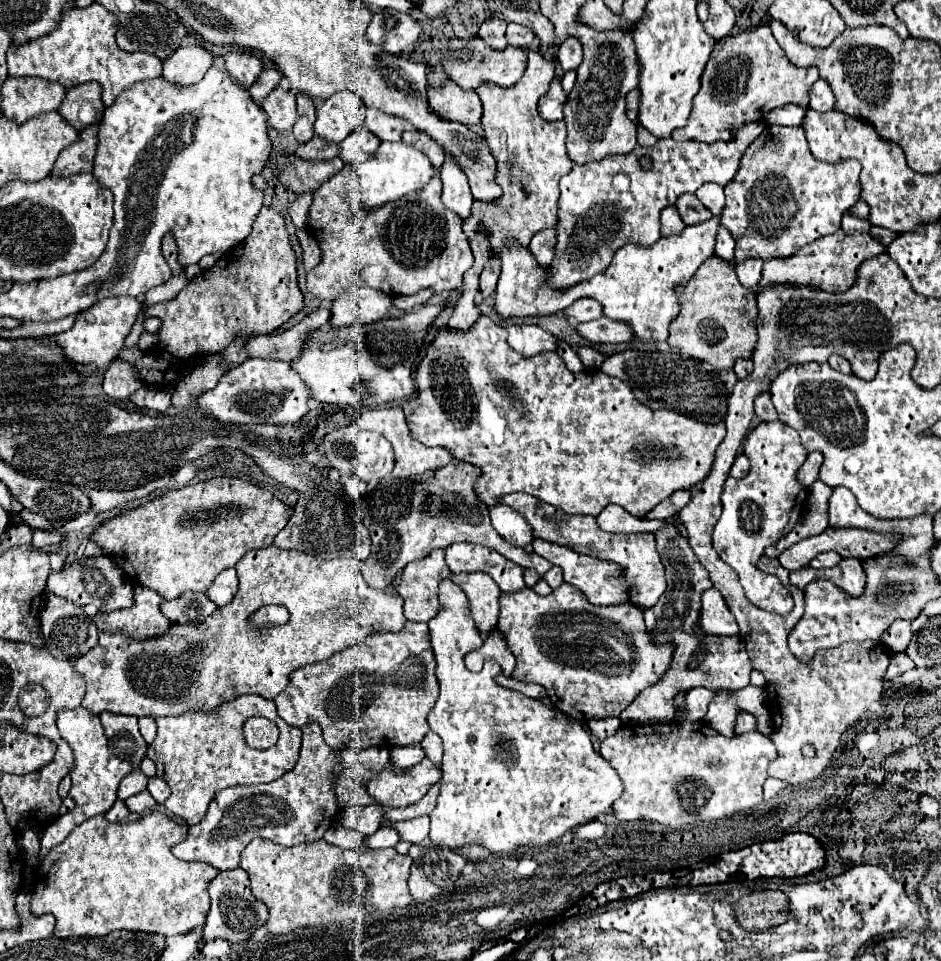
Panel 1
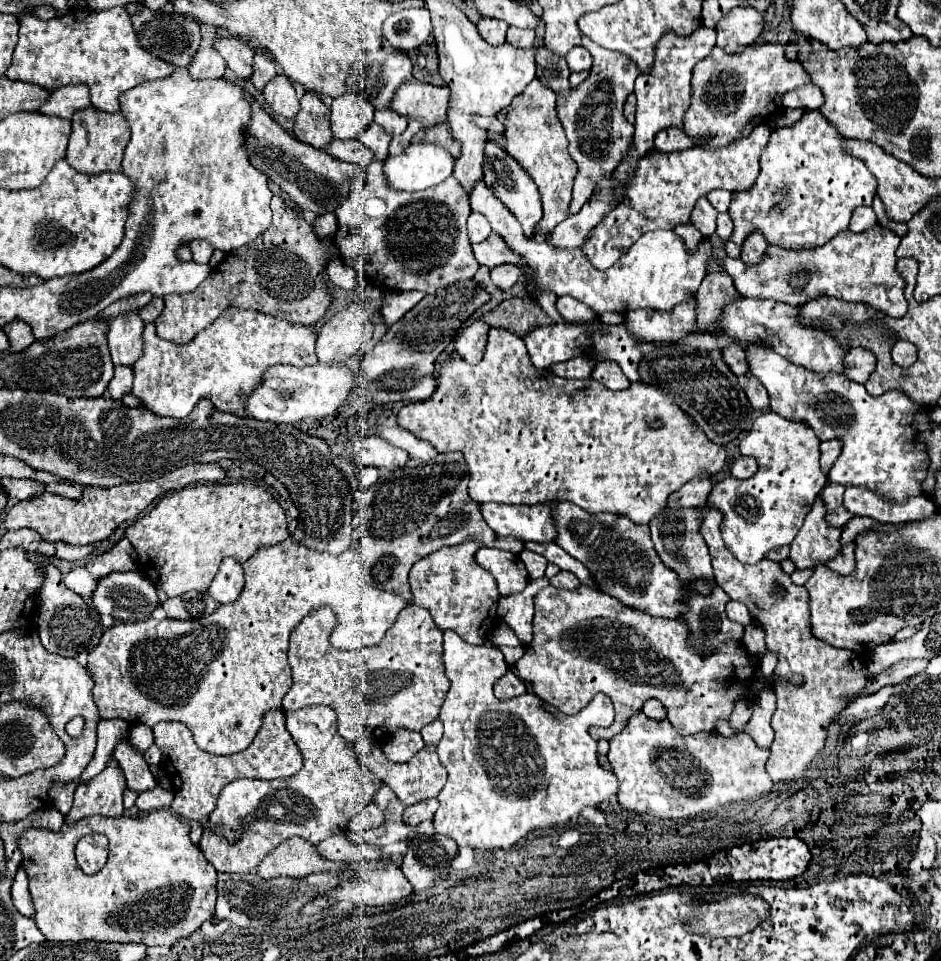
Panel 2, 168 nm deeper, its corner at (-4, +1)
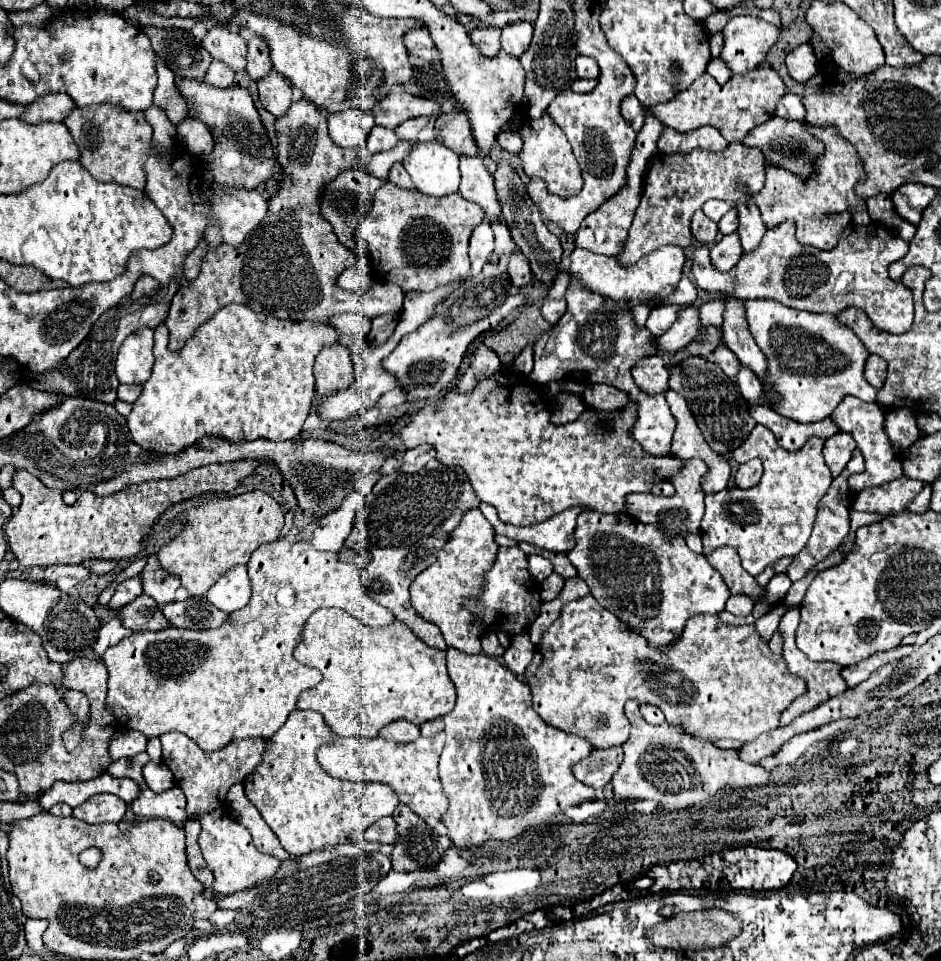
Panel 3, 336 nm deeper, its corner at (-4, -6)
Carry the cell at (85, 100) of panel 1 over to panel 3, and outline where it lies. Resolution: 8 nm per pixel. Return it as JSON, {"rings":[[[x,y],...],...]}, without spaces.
{"rings":[[[46,94],[26,106],[20,120],[36,124],[42,120],[62,122],[74,110],[74,102],[68,94]]]}

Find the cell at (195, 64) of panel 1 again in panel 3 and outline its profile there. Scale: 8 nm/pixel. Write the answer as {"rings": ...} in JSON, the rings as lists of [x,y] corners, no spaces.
{"rings":[[[212,60],[206,76],[204,76],[204,82],[208,82],[210,86],[216,86],[216,88],[230,88],[234,84],[234,70],[230,70],[230,66],[226,66],[224,62],[218,62],[218,60]]]}

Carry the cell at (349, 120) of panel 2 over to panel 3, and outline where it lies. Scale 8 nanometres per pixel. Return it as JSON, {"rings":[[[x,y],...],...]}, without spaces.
{"rings":[[[354,108],[328,116],[330,138],[340,148],[356,148],[364,144],[372,128],[374,128],[374,118],[364,110]]]}

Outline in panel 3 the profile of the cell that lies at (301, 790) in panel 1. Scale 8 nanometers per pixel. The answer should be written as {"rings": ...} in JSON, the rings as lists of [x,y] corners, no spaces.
{"rings":[[[294,710],[286,724],[268,738],[262,764],[244,782],[248,800],[258,808],[264,822],[292,856],[302,856],[336,844],[362,846],[362,842],[366,842],[366,828],[384,816],[392,816],[394,808],[400,804],[388,784],[356,784],[326,774],[316,760],[316,750],[334,738],[336,736],[326,726],[322,714]]]}

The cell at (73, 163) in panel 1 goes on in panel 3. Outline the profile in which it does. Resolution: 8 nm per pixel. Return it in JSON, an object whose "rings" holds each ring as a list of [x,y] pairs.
{"rings":[[[98,104],[72,110],[64,118],[64,124],[80,148],[80,164],[98,182],[116,182],[136,190],[144,190],[144,162],[152,140],[152,126],[146,122],[144,112],[126,112],[118,110],[118,106]]]}

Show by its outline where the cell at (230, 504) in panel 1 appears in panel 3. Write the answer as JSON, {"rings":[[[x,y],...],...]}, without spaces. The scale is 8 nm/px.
{"rings":[[[246,492],[232,498],[212,498],[198,508],[186,510],[180,532],[160,548],[158,560],[170,574],[180,576],[182,586],[192,594],[204,594],[230,568],[248,564],[250,554],[268,542],[276,542],[284,526],[284,512],[266,492]]]}

